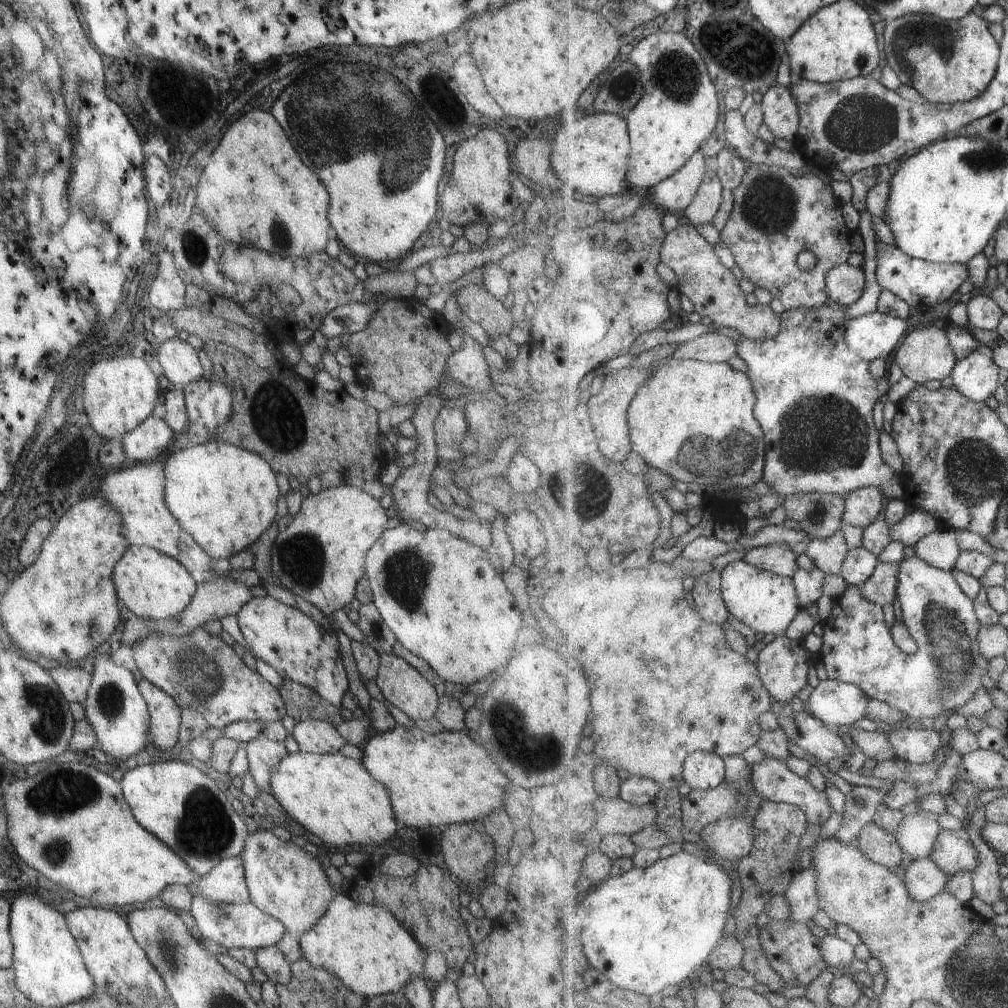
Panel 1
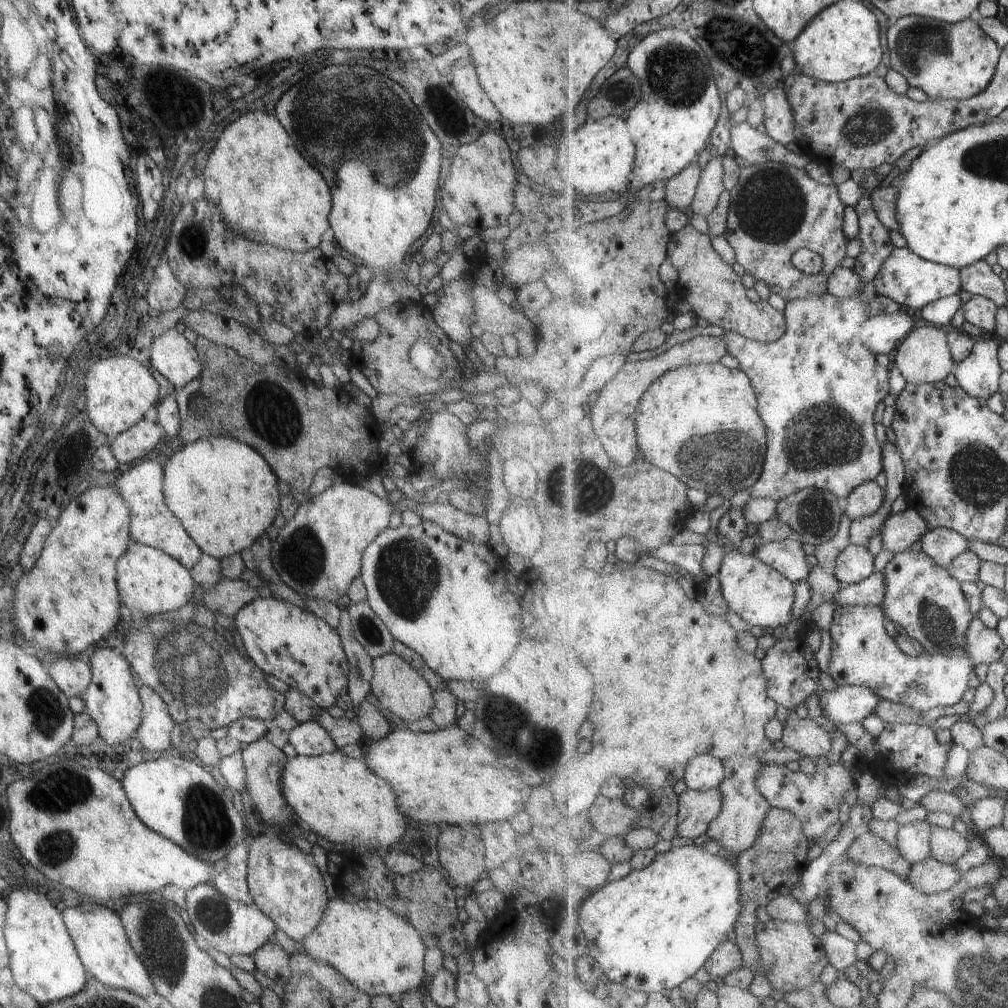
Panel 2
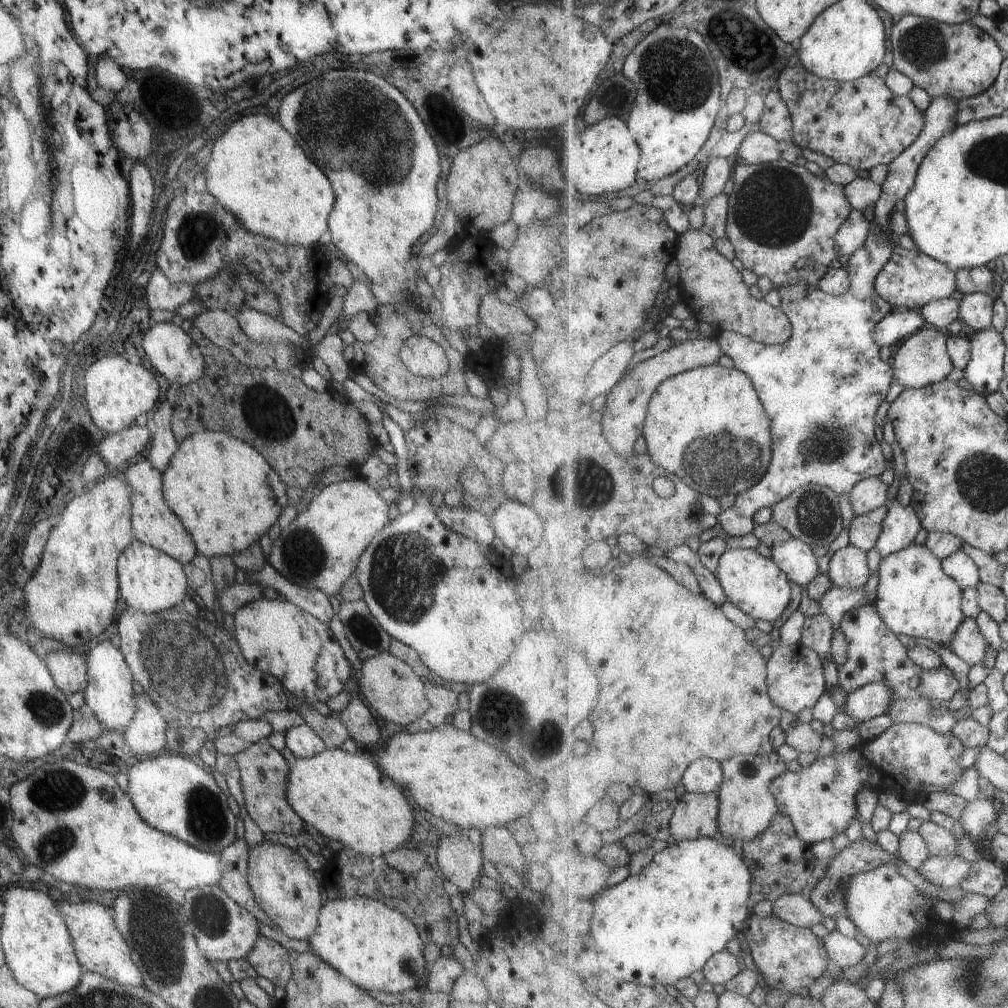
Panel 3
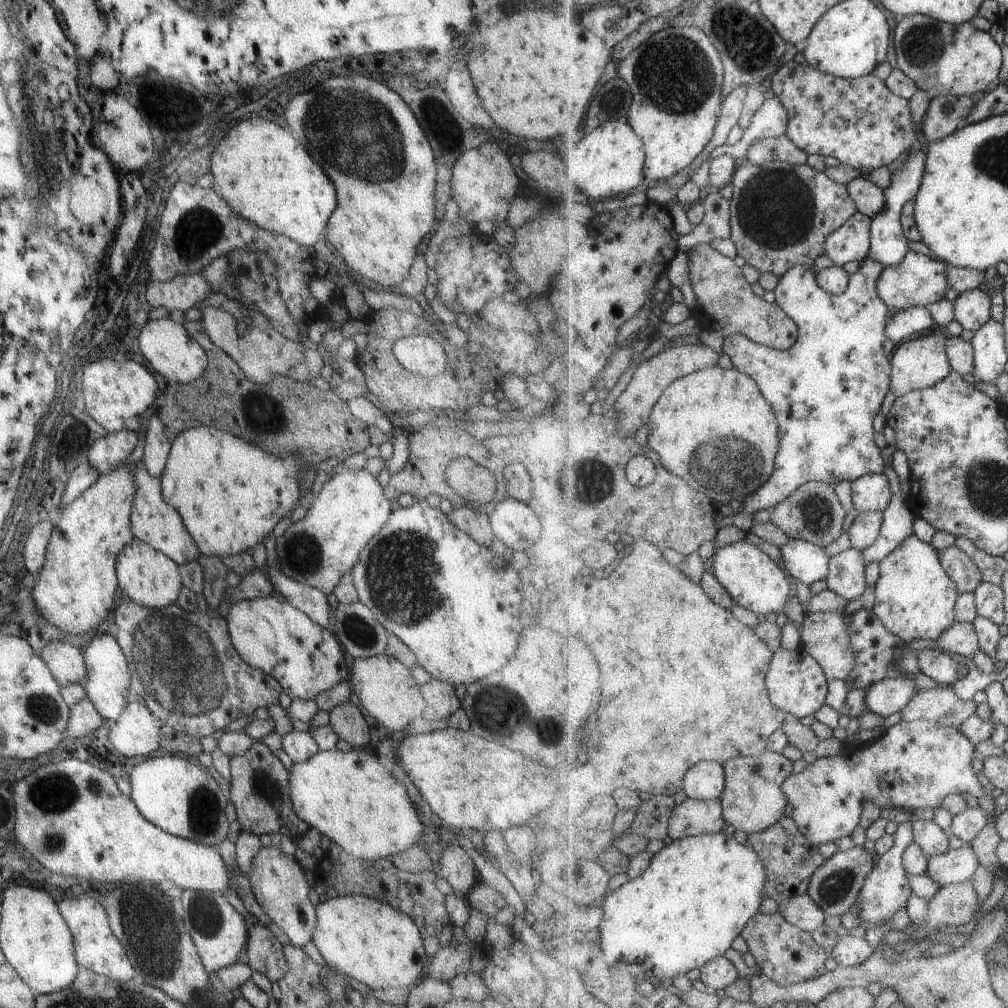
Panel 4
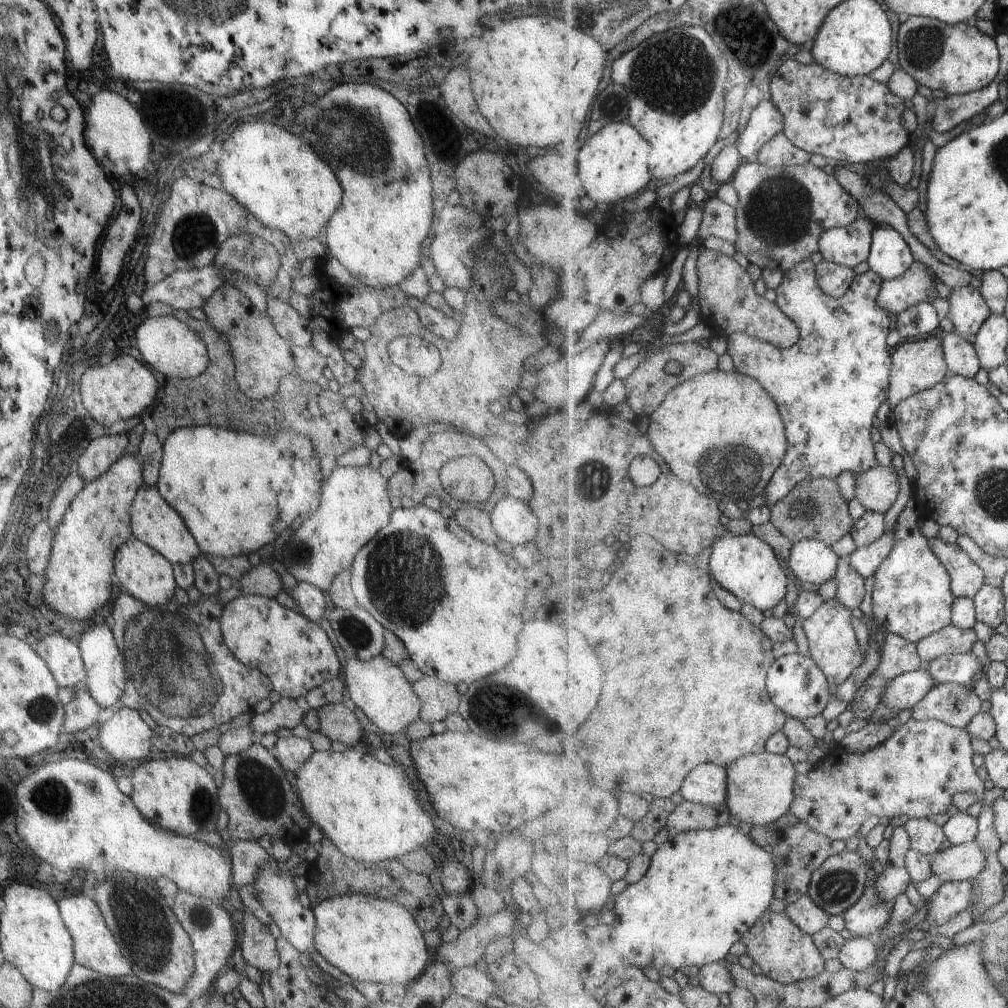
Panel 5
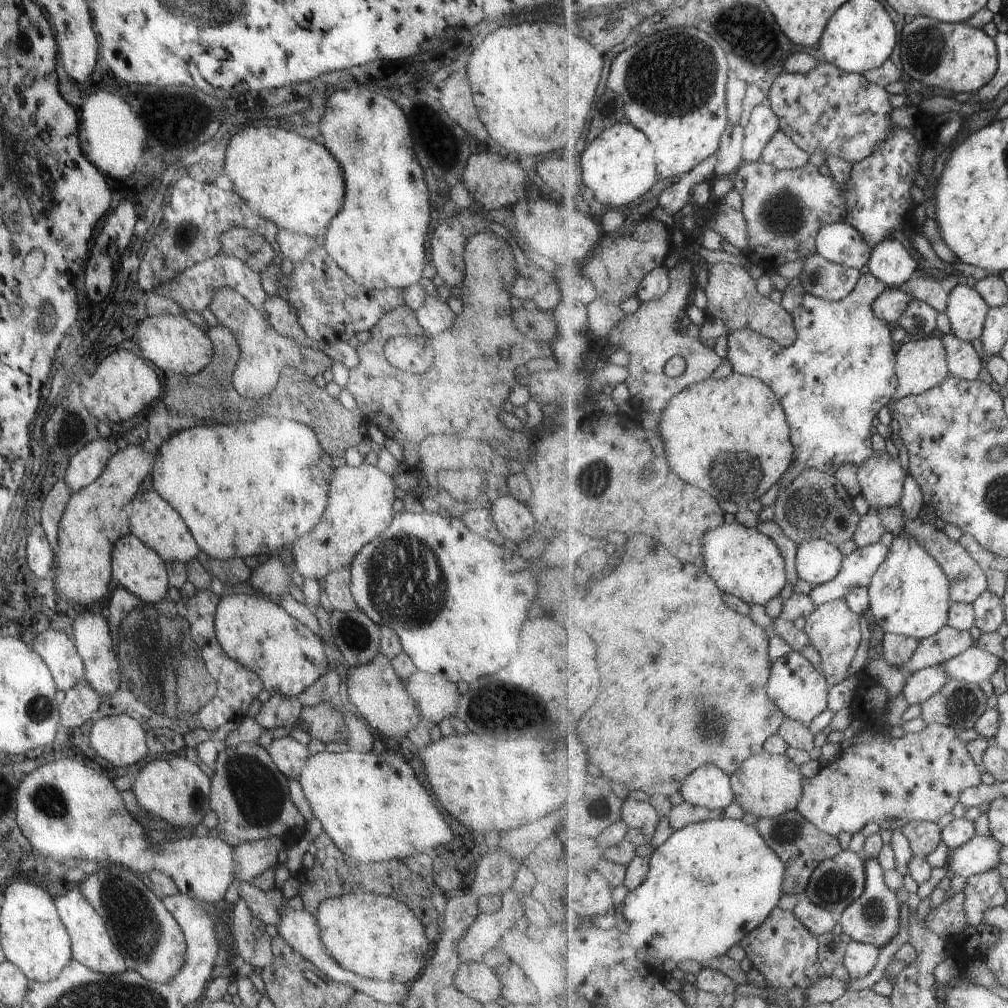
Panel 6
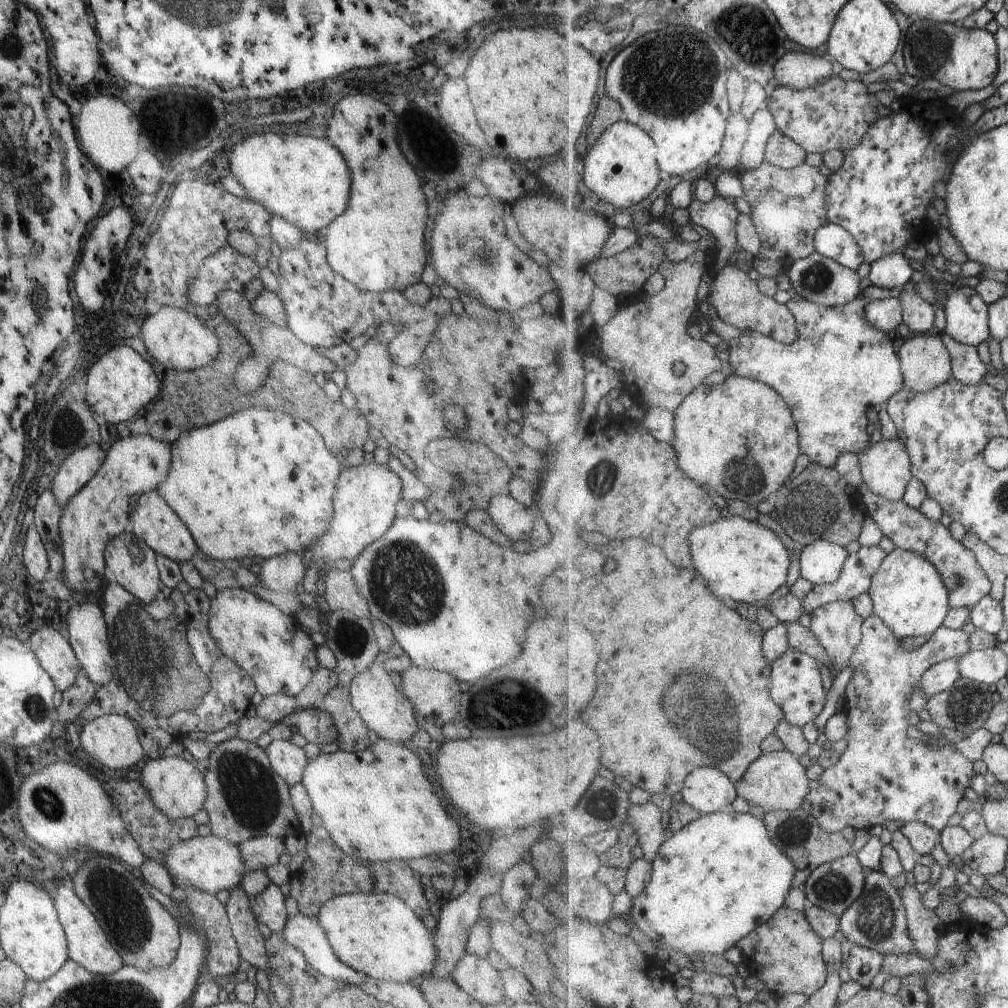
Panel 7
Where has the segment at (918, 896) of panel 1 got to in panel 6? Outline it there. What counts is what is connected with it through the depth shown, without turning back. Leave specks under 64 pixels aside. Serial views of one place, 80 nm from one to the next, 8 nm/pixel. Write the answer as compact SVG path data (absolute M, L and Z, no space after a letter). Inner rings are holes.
M978 835L959 850L952 850L943 867L951 876L961 874L968 878L975 874L984 874L1002 864L1003 848L1003 842L993 836Z

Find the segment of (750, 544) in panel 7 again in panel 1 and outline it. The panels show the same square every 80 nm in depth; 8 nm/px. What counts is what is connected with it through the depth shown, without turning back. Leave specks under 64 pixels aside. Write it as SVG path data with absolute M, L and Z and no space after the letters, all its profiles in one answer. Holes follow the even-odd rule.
M744 559L735 560L723 568L722 586L722 596L731 615L763 635L781 637L797 618L799 610L803 609L799 604L799 594L793 584L793 578L761 570Z

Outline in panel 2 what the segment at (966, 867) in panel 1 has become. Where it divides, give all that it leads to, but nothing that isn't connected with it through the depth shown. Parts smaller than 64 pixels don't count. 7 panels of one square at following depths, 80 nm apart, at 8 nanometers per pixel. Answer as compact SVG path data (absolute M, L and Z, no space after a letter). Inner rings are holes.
M933 825L930 841L932 858L937 858L937 860L945 862L945 864L955 864L969 850L969 841L965 840L957 830Z

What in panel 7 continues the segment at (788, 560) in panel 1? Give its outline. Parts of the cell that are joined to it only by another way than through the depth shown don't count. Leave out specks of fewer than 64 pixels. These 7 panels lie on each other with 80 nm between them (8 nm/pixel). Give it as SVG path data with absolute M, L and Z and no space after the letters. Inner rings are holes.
M824 539L801 547L800 575L808 582L827 585L840 580L849 552L839 544Z

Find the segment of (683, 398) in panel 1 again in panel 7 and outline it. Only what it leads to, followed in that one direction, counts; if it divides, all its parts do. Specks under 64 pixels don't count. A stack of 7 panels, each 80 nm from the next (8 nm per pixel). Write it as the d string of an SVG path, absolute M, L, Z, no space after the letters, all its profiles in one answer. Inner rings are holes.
M733 375L726 382L710 386L704 383L677 412L677 438L673 448L676 451L680 470L695 483L721 495L726 500L741 500L756 506L767 496L778 493L795 468L795 460L801 453L801 434L785 398L763 382Z

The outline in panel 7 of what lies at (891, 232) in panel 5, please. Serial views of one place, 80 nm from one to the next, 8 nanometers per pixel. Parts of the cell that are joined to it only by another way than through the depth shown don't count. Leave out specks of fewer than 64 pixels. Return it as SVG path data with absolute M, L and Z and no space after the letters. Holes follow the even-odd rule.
M892 253L870 264L868 278L872 284L883 289L898 289L914 280L913 262L903 253Z

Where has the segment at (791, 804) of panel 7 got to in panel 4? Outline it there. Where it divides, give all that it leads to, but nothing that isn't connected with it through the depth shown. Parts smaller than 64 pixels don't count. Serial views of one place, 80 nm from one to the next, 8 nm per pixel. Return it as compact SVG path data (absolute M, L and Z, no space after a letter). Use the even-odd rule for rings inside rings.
M766 749L762 754L751 757L739 756L725 763L726 786L720 802L723 804L724 820L734 830L743 830L748 836L763 832L786 816L789 798L783 783L795 774L794 762L781 753Z

